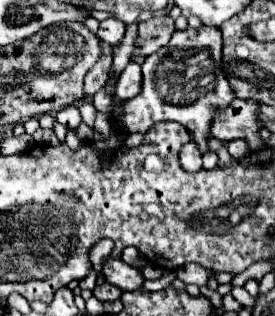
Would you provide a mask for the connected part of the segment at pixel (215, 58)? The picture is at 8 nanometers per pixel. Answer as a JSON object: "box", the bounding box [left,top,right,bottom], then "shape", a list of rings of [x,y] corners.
{"box":[111,27,235,153],"shape":[[[217,27],[175,31],[167,47],[161,47],[161,51],[143,61],[143,89],[137,97],[119,105],[121,113],[117,121],[115,117],[111,119],[115,131],[123,135],[147,133],[157,121],[177,121],[187,127],[201,153],[209,151],[207,141],[211,139],[213,117],[235,99],[235,91],[223,73],[221,45],[221,31]]]}

